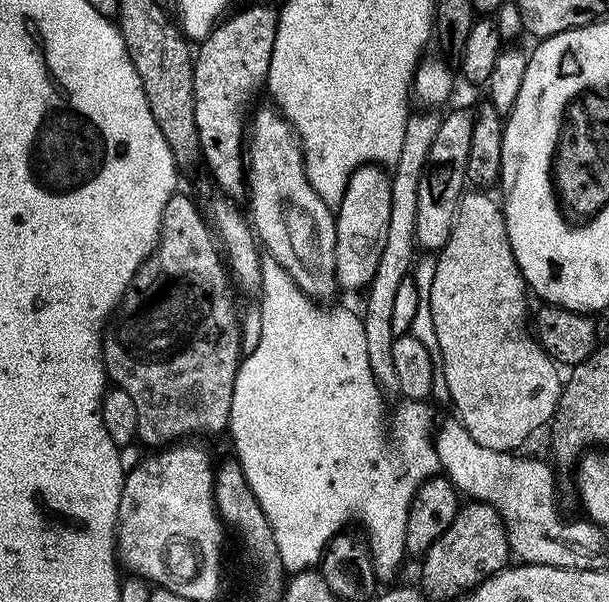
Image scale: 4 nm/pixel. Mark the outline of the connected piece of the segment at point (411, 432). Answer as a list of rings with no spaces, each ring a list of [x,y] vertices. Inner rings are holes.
[[[269,254],[263,255],[262,258],[262,269],[260,270],[260,278],[262,279],[262,287],[260,289],[260,297],[262,301],[256,304],[260,318],[260,338],[255,340],[252,347],[241,357],[238,365],[238,373],[234,379],[234,389],[232,390],[232,410],[230,411],[230,422],[228,425],[228,436],[234,439],[234,452],[233,455],[236,457],[238,464],[244,470],[244,478],[248,478],[248,486],[252,486],[252,494],[256,496],[256,501],[260,502],[260,510],[264,510],[264,518],[268,518],[268,526],[272,526],[272,534],[274,535],[274,541],[278,547],[278,560],[281,561],[283,569],[287,573],[293,574],[296,572],[304,572],[313,569],[315,565],[321,561],[326,548],[329,547],[330,541],[338,535],[339,532],[343,531],[347,526],[355,520],[356,523],[362,524],[361,531],[364,533],[369,546],[370,555],[374,562],[377,575],[390,576],[398,567],[402,564],[402,559],[407,559],[408,553],[406,550],[406,529],[410,527],[410,503],[412,498],[416,494],[416,490],[420,487],[425,480],[429,480],[431,476],[439,475],[440,465],[438,462],[438,455],[434,449],[434,438],[432,435],[432,424],[430,428],[430,408],[429,403],[420,400],[407,400],[401,401],[402,405],[394,412],[394,421],[390,424],[390,436],[386,433],[386,420],[382,417],[382,395],[384,395],[383,389],[380,387],[377,378],[372,374],[372,366],[368,366],[368,342],[364,338],[364,326],[362,325],[362,316],[359,313],[354,313],[350,308],[326,308],[330,306],[323,306],[321,303],[315,302],[311,297],[305,296],[300,290],[300,286],[296,286],[296,282],[291,278],[289,274],[284,270],[284,266],[280,266],[280,262],[276,262],[276,258],[272,258]]]

